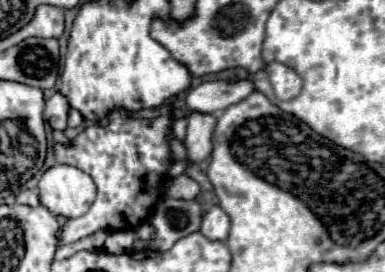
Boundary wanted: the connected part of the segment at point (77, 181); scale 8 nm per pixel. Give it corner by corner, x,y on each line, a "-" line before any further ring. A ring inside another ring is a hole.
55,165
39,179
39,199
51,213
75,219
89,211
97,189
93,179
71,165

